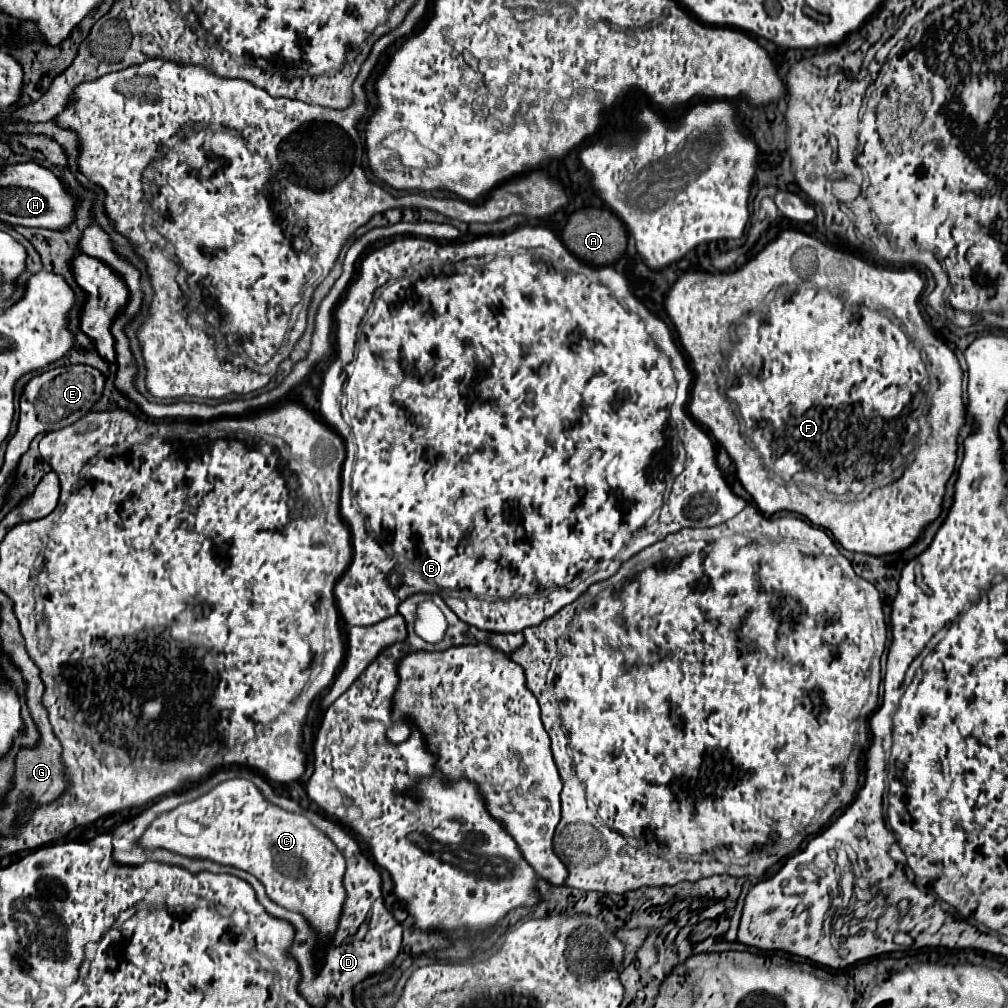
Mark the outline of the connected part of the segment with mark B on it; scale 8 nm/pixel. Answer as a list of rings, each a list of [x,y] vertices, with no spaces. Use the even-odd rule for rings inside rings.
[[[524,225],[508,234],[480,236],[466,243],[448,242],[447,244],[440,244],[440,242],[436,242],[436,240],[428,240],[428,252],[426,252],[426,240],[424,240],[424,238],[418,238],[418,236],[402,236],[402,238],[396,238],[396,240],[392,240],[390,244],[386,244],[386,246],[382,246],[382,248],[378,248],[378,250],[372,250],[372,252],[362,260],[360,272],[358,272],[356,278],[350,282],[344,300],[338,305],[336,312],[334,312],[334,320],[337,325],[336,353],[323,374],[318,399],[320,412],[324,421],[328,422],[328,425],[332,426],[334,430],[338,430],[338,434],[342,436],[343,440],[346,440],[346,459],[342,469],[340,515],[346,520],[344,522],[350,526],[350,536],[352,536],[352,564],[350,564],[350,568],[344,572],[344,576],[336,582],[334,596],[336,596],[338,610],[340,610],[340,614],[342,614],[342,618],[344,618],[344,622],[346,622],[348,626],[372,626],[372,624],[378,624],[378,622],[382,622],[382,620],[386,620],[386,618],[398,614],[398,606],[400,606],[406,598],[410,598],[412,594],[418,594],[418,592],[426,592],[426,594],[440,594],[442,600],[448,604],[448,608],[454,610],[456,616],[458,616],[462,622],[470,624],[470,626],[476,626],[476,628],[486,630],[486,632],[506,632],[506,634],[522,632],[522,630],[528,628],[528,626],[538,626],[538,624],[542,624],[546,618],[552,618],[558,610],[562,610],[564,606],[572,604],[574,600],[578,600],[578,598],[588,590],[590,584],[610,578],[610,576],[622,566],[624,560],[628,560],[628,558],[634,556],[634,554],[638,554],[638,552],[646,548],[646,546],[650,546],[650,544],[654,544],[654,542],[658,542],[658,540],[666,538],[668,534],[674,534],[674,532],[678,532],[678,530],[682,530],[682,528],[720,526],[720,524],[724,524],[726,520],[730,520],[732,516],[736,516],[738,512],[742,512],[742,510],[746,508],[746,504],[748,504],[744,498],[736,496],[736,494],[732,492],[732,488],[726,484],[724,474],[722,474],[722,470],[720,470],[720,466],[718,466],[718,462],[716,462],[714,442],[710,440],[708,432],[706,432],[704,428],[700,428],[700,426],[690,418],[690,414],[688,414],[688,408],[686,408],[686,406],[688,406],[690,384],[692,384],[692,380],[694,380],[694,374],[692,374],[692,370],[690,370],[690,366],[688,366],[688,362],[686,362],[686,358],[684,358],[684,354],[682,354],[682,350],[680,350],[680,346],[678,346],[678,342],[676,342],[676,338],[672,336],[672,330],[668,328],[668,324],[664,324],[658,316],[654,316],[654,314],[632,294],[628,280],[626,280],[618,270],[614,270],[614,266],[592,268],[592,266],[582,264],[582,260],[570,256],[570,251],[564,246],[562,240],[547,227]],[[604,284],[610,286],[610,288],[614,288],[614,294],[612,294],[612,290],[606,288]],[[670,406],[672,406],[672,418],[674,418],[674,420],[680,420],[680,422],[684,424],[684,430],[686,430],[686,436],[684,436],[686,466],[684,466],[684,472],[682,472],[680,476],[676,476],[676,480],[674,480],[674,474],[672,474],[672,460],[674,460],[674,454],[672,454],[670,442],[666,442],[666,434],[670,432]],[[672,480],[674,480],[674,490],[672,490],[670,498],[666,500],[666,504],[662,504],[662,502],[664,502],[666,486],[668,486]],[[658,508],[660,508],[660,518],[658,518],[658,522],[646,526],[648,518],[650,518]],[[620,552],[622,552],[622,560],[616,560],[616,554],[620,554]]]

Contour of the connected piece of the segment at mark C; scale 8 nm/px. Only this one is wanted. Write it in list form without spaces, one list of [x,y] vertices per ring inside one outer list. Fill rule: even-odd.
[[[227,767],[223,770],[228,770],[228,768],[234,768],[234,778],[218,784],[208,794],[192,802],[180,804],[178,808],[166,814],[160,814],[152,822],[148,832],[142,836],[142,846],[168,848],[168,850],[174,850],[190,858],[210,858],[214,862],[230,864],[230,866],[236,866],[240,870],[254,874],[266,886],[266,892],[274,902],[278,902],[280,906],[288,910],[296,910],[304,914],[306,920],[310,920],[314,930],[320,934],[322,942],[326,942],[326,938],[332,936],[338,924],[340,908],[344,902],[342,876],[346,870],[346,862],[344,862],[342,852],[332,844],[332,840],[324,832],[314,828],[304,816],[290,814],[286,810],[280,810],[268,804],[262,798],[260,790],[249,779],[250,774],[257,773],[243,767]]]

